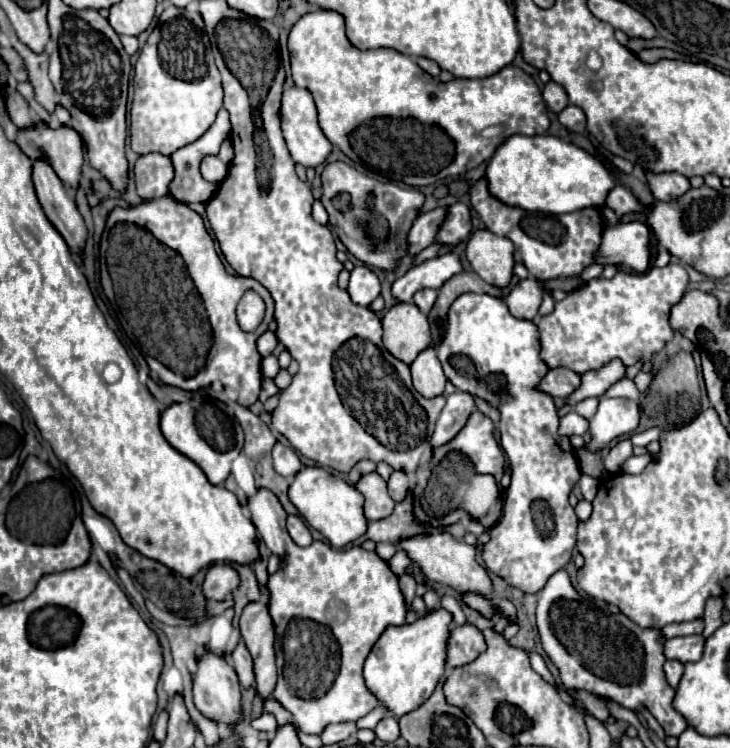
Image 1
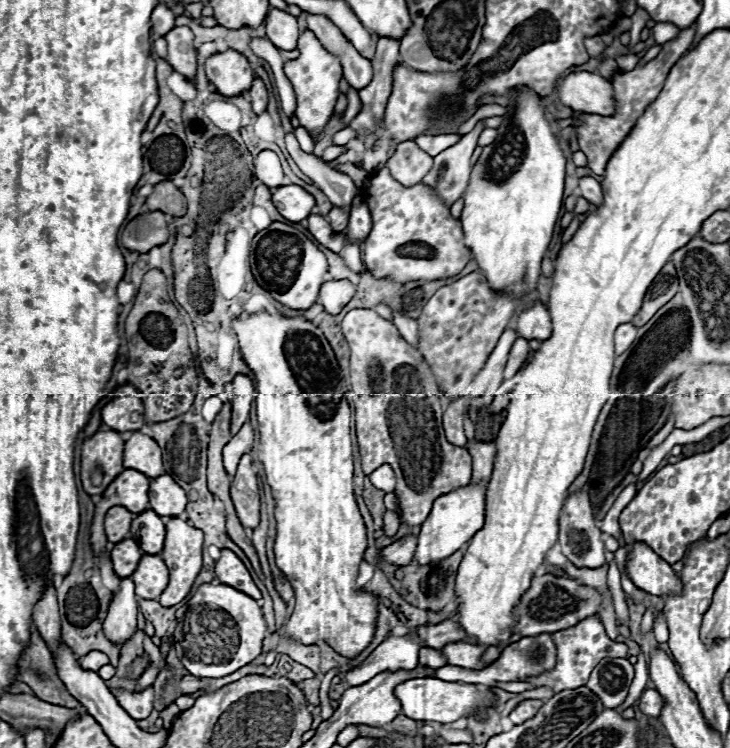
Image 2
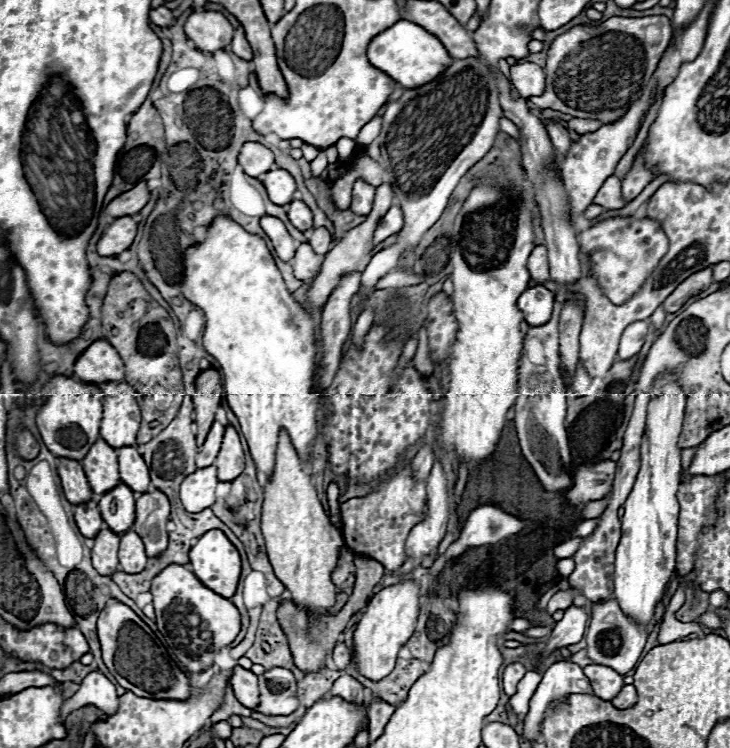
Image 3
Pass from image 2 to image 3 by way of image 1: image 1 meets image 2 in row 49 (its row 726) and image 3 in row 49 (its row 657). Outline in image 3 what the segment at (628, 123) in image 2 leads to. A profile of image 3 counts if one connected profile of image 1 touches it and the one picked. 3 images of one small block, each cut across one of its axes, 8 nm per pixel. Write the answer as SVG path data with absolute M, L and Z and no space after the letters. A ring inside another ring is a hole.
M612 16L598 26L580 24L554 38L546 56L546 88L530 102L574 118L594 118L602 124L618 120L652 78L672 38L672 24L666 16L622 18Z

